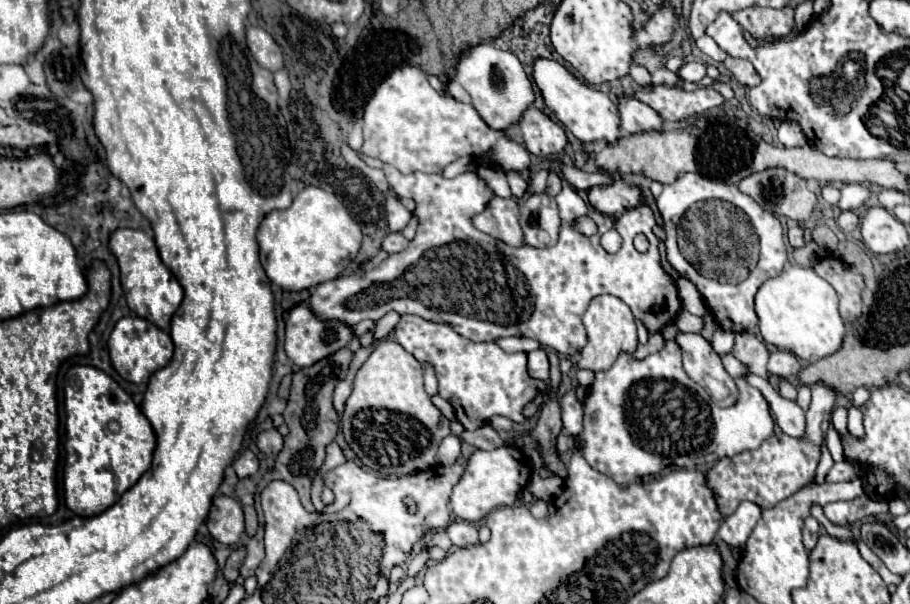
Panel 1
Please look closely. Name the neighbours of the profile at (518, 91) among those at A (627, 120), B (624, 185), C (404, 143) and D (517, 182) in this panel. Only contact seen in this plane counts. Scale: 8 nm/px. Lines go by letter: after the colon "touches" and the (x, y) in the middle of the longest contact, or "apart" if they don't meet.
A: apart
B: apart
C: touches (485, 121)
D: apart

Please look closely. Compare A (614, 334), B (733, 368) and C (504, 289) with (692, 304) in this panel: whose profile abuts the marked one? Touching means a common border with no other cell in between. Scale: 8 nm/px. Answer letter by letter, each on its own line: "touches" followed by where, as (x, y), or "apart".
A: apart
B: apart
C: touches (678, 295)

